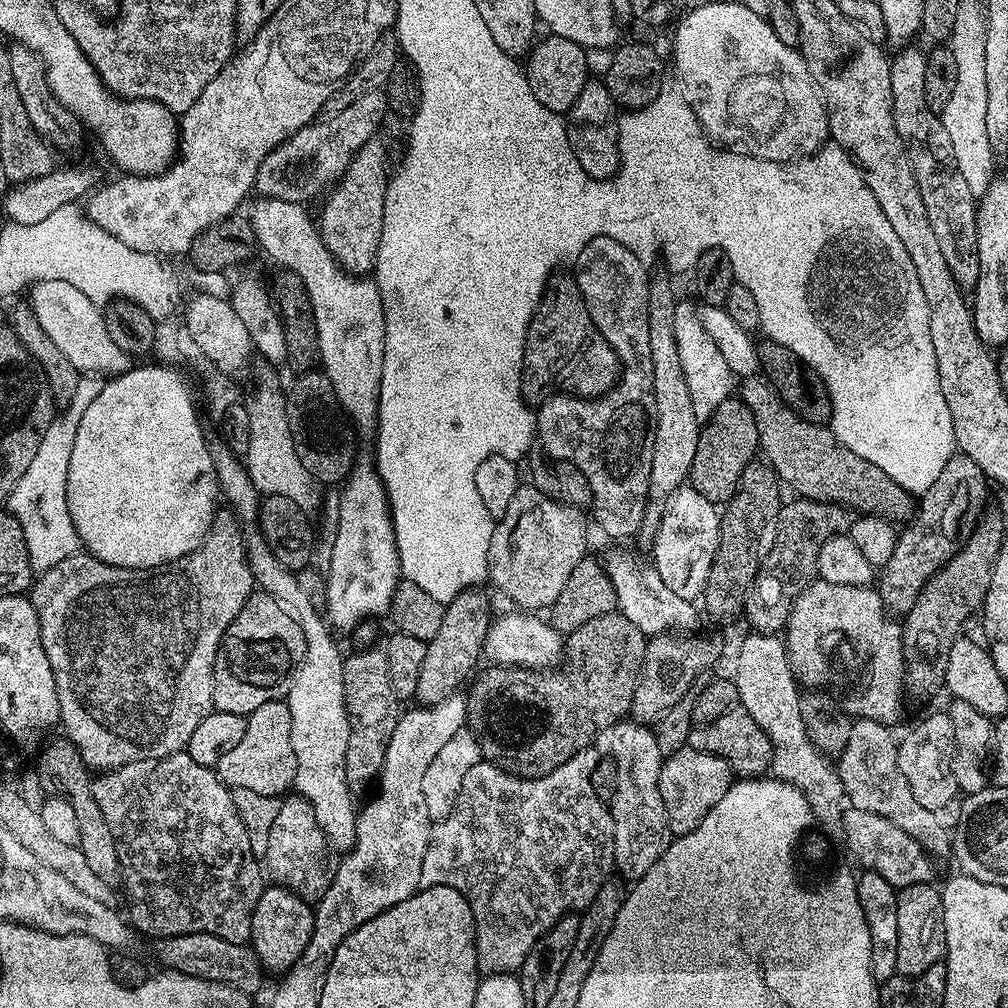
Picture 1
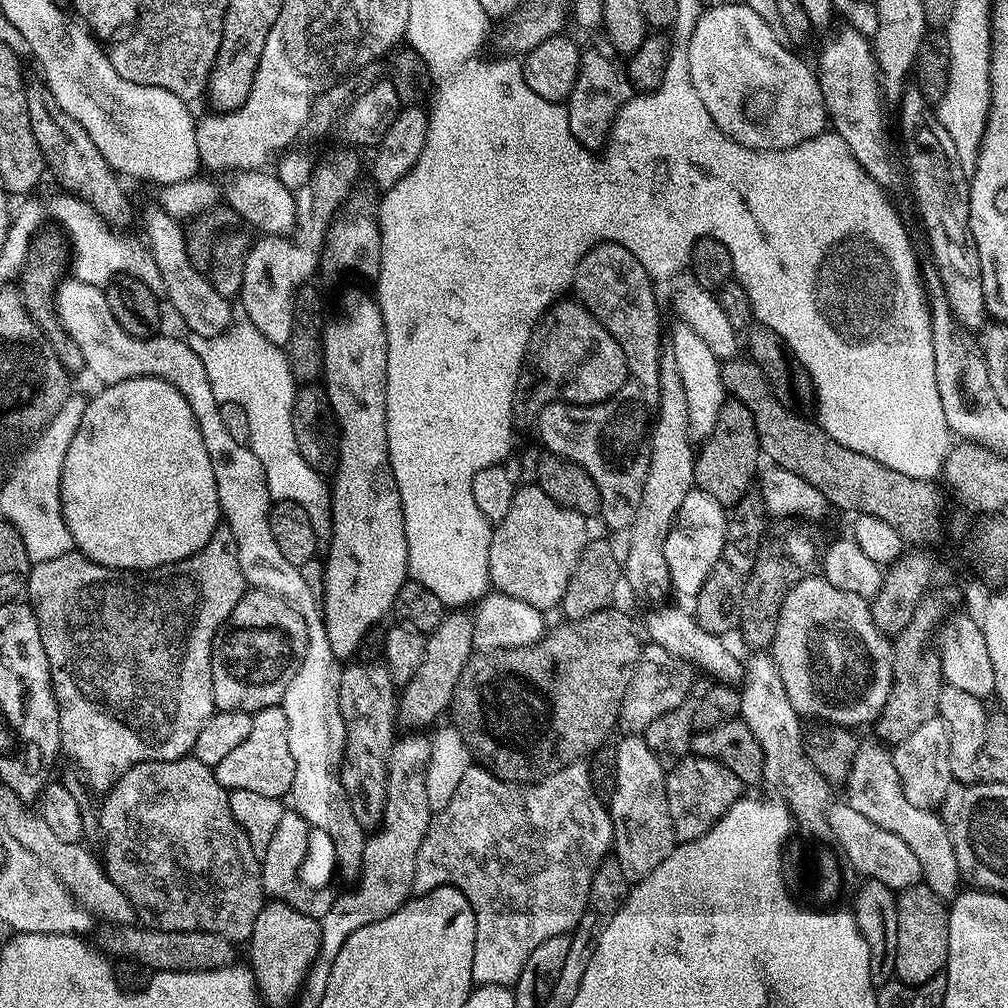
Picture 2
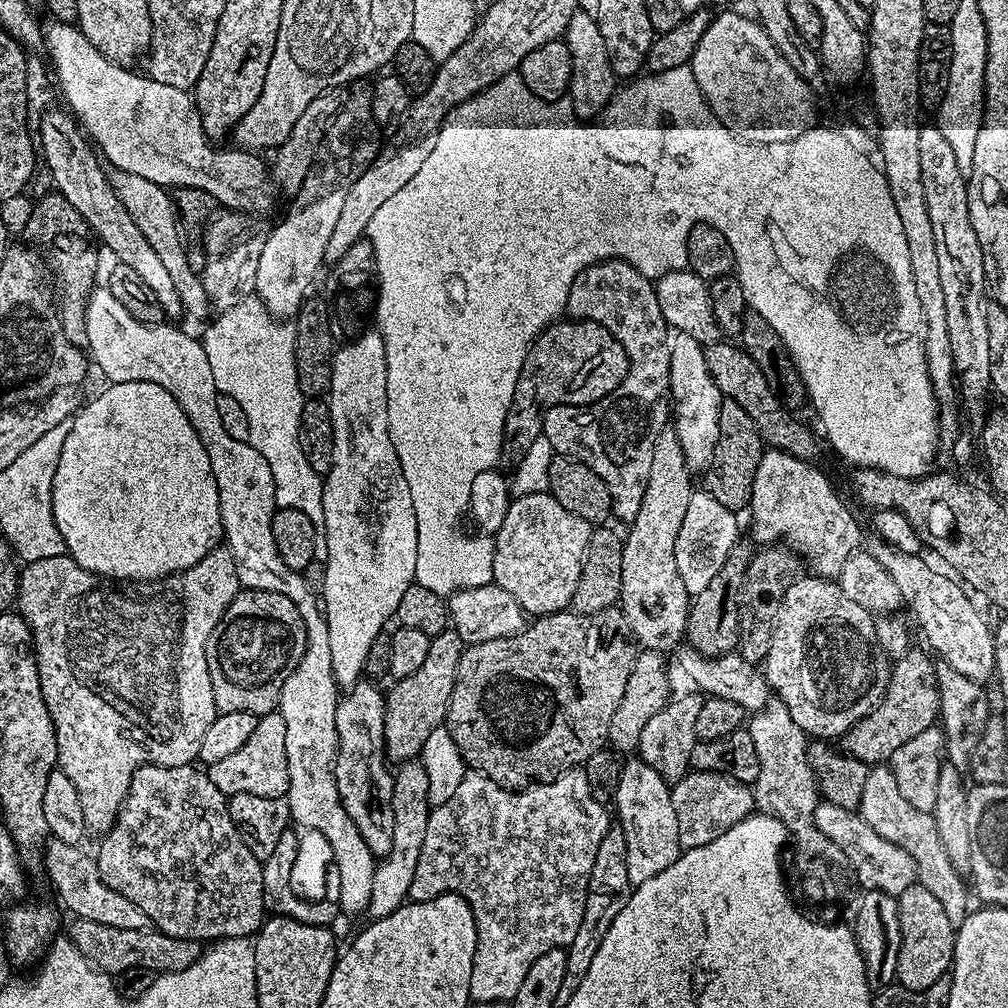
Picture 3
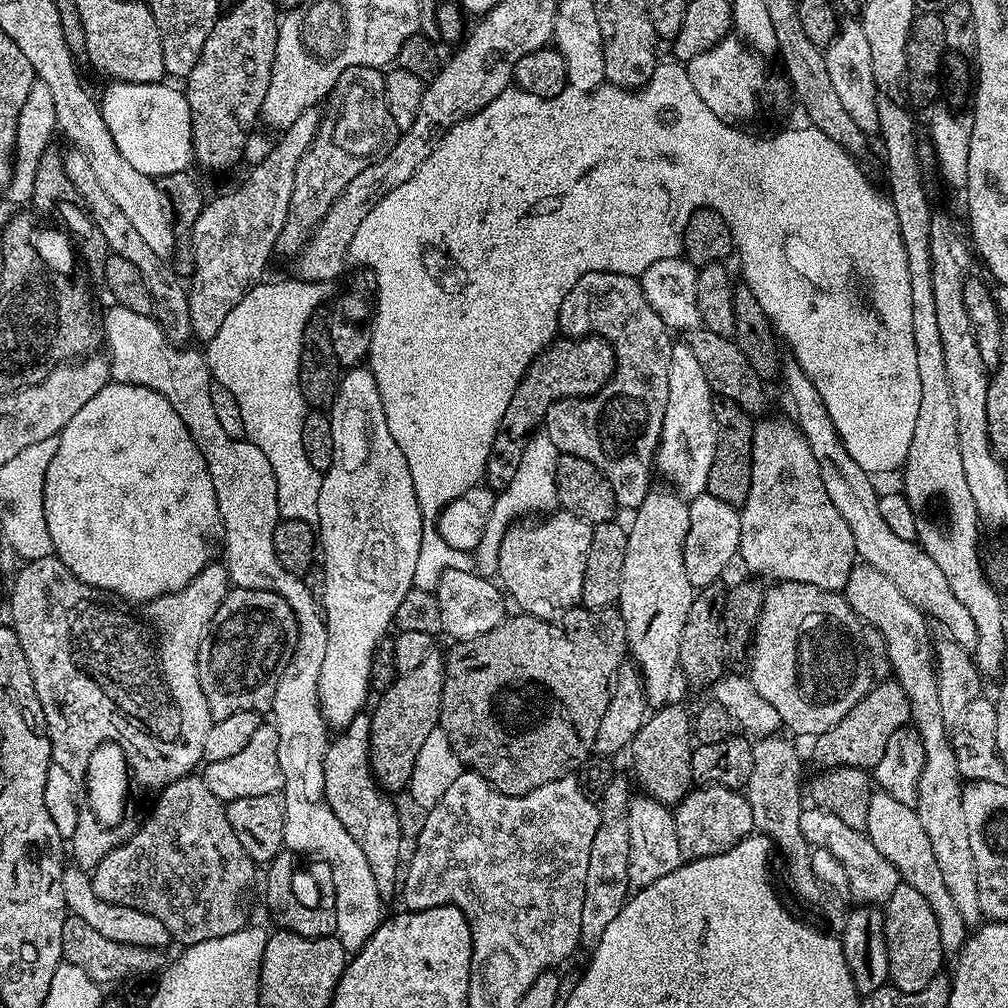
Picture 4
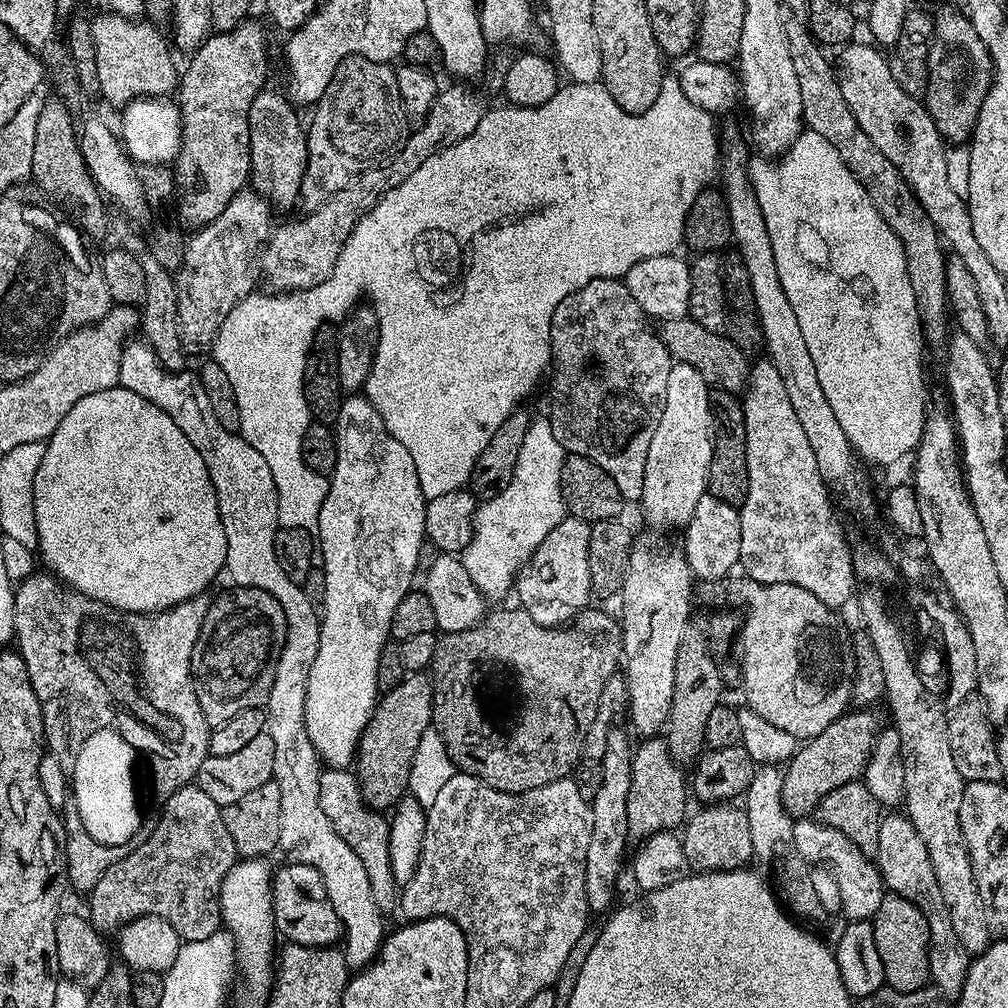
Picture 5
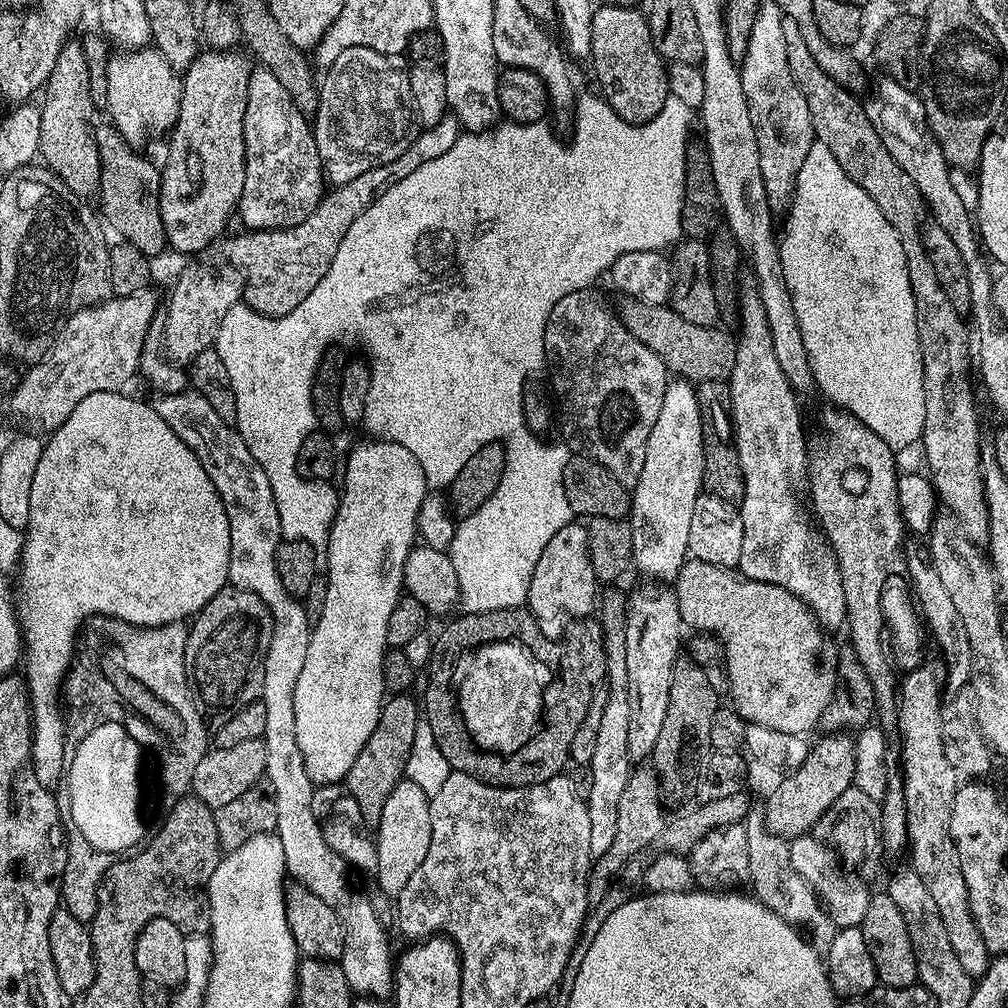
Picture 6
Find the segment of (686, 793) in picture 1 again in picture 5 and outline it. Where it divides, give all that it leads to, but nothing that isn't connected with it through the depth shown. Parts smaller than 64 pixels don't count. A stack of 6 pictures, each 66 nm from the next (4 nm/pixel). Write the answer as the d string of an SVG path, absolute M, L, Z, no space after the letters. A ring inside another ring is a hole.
M728 802L700 806L696 813L692 812L683 825L682 839L689 865L702 872L729 872L745 867L753 859L748 813Z

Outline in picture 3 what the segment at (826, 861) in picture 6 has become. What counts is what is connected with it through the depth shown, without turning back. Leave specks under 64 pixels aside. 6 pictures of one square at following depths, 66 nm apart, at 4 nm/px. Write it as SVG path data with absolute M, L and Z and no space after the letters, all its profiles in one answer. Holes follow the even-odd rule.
M820 802L814 810L814 826L832 841L833 848L843 859L844 856L848 859L861 889L897 897L902 894L902 890L906 890L906 886L916 883L916 871L910 854L892 842L886 842L886 838L880 834L874 834L874 830L870 830L870 826L860 817L859 811Z

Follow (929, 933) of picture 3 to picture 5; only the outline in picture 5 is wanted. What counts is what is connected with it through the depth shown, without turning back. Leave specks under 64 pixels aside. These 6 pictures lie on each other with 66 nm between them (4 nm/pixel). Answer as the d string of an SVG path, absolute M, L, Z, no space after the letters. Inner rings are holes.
M885 894L882 906L878 906L872 917L874 946L878 946L878 958L882 958L885 985L899 992L909 992L925 987L929 983L928 974L928 927L922 910L906 898L895 894Z

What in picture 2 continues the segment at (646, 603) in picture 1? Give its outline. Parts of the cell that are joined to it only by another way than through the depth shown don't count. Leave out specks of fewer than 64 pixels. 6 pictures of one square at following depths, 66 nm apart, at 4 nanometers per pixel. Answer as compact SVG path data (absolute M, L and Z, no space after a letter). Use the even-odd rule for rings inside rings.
M660 606L647 616L646 630L647 639L651 643L662 646L674 658L693 664L695 669L700 668L719 683L734 686L744 677L743 661L739 661L737 656L728 650L721 635L702 630L691 611L686 612L676 606Z

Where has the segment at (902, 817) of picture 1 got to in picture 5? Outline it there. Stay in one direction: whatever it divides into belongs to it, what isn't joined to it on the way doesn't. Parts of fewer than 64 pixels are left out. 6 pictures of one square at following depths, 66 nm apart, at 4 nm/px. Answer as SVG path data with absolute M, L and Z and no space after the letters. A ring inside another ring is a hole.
M885 815L878 826L878 842L874 853L874 863L880 869L884 887L889 893L906 898L922 910L928 927L928 974L931 983L946 998L960 995L968 977L970 954L958 942L958 933L950 922L950 910L942 902L942 890L938 890L938 878L934 878L934 866L930 866L930 854L926 854L926 842L914 830L907 815Z

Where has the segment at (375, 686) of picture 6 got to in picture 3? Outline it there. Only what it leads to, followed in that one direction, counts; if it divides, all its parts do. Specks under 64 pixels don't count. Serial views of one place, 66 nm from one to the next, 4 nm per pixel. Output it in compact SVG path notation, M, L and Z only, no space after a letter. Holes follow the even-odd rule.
M379 331L364 332L357 340L349 344L341 343L332 354L332 377L326 393L326 403L330 410L330 418L334 426L334 458L330 470L323 477L324 493L322 494L322 548L328 551L328 558L323 561L325 566L325 588L322 593L322 611L328 621L330 630L330 662L334 670L337 685L351 686L364 676L366 653L370 651L370 642L385 631L384 623L395 617L398 602L402 602L402 594L415 581L415 563L418 561L418 522L414 518L414 502L410 499L410 486L406 486L406 474L402 474L402 465L398 462L398 454L394 450L394 442L390 438L388 425L388 403L386 402L386 348Z

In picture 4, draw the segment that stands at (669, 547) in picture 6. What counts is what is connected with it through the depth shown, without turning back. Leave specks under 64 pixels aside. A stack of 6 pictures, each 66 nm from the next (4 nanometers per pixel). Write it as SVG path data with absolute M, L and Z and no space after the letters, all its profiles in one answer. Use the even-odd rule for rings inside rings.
M687 342L673 343L668 377L670 378L670 394L666 398L666 418L662 418L662 434L660 445L656 448L654 468L659 475L661 472L669 480L667 483L681 497L702 496L705 495L708 486L710 466L714 466L716 453L716 419L712 413L714 393L706 382L706 374L702 374L702 365L698 362L698 358L694 358L694 350L690 350Z

